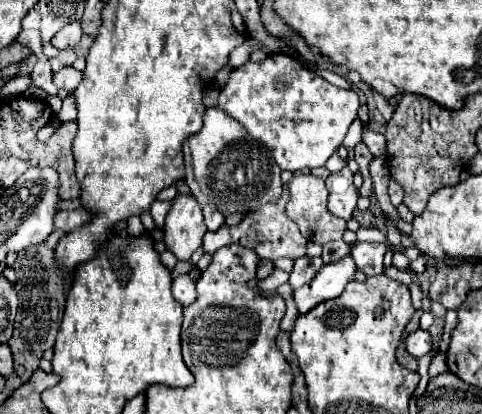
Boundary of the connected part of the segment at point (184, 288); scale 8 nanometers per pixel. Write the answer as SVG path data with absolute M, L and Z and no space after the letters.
M180 274L178 278L174 278L172 294L182 306L190 306L196 300L196 284L194 284L192 276L190 274Z

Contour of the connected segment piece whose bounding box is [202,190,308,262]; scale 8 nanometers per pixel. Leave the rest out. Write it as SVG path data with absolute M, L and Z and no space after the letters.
M284 190L284 194L280 196L278 202L274 204L266 204L266 206L260 206L260 210L252 212L252 214L246 214L244 220L238 224L238 226L220 226L218 230L214 232L206 232L204 234L204 250L208 254L214 254L218 248L222 246L228 246L228 244L238 244L238 246L246 246L250 250L256 250L256 254L262 258L262 260L278 260L282 256L290 256L290 258L300 258L306 254L306 244L308 240L300 234L296 222L292 222L286 214L284 214L284 206L288 202L288 192Z

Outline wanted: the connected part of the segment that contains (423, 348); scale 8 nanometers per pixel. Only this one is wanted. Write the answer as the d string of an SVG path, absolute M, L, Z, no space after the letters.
M416 330L412 332L408 338L406 338L406 350L414 356L414 358L420 358L424 354L428 354L432 350L432 338L426 330Z

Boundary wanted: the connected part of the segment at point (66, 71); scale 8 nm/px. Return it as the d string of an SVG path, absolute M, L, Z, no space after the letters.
M66 66L66 68L60 68L58 72L52 74L52 82L58 86L58 88L66 88L68 92L72 92L82 80L82 72Z

